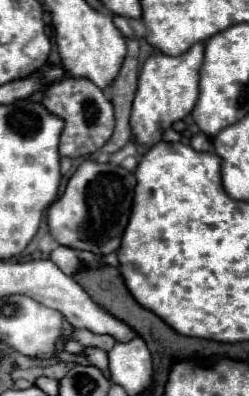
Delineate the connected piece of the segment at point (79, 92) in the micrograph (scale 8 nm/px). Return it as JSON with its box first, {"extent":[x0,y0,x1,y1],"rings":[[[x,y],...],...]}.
{"extent":[43,77,115,159],"rings":[[[65,77],[61,81],[55,81],[51,89],[45,93],[43,105],[55,115],[65,119],[65,129],[61,133],[61,145],[59,145],[61,157],[75,159],[75,157],[91,155],[97,149],[101,149],[113,133],[113,125],[115,125],[113,105],[105,97],[105,93],[87,79]]]}

